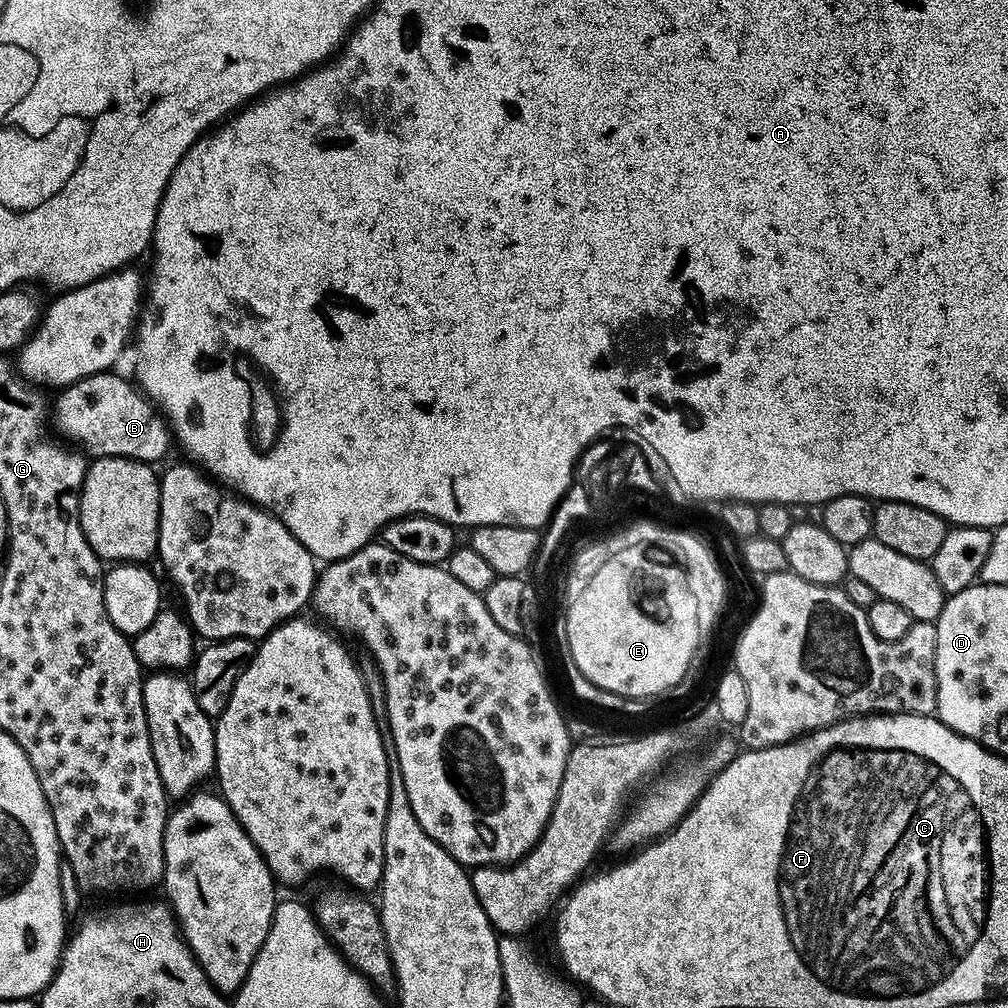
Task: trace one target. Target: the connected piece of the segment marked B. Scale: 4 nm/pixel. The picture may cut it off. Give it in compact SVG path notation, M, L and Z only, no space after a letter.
M96 372L65 387L59 394L52 408L54 428L61 432L63 439L80 443L79 447L91 457L130 457L132 460L154 464L172 447L171 427L166 419L150 399L130 380L128 382L118 375L118 372Z

